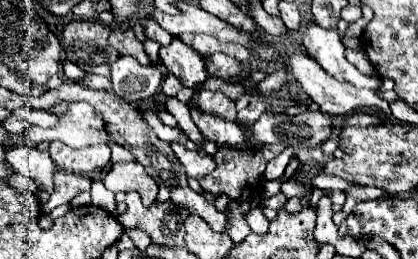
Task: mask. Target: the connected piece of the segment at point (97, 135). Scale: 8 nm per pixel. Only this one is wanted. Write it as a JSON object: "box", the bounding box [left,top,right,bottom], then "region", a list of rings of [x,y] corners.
{"box":[24,102,114,148],"region":[[[86,102],[70,104],[68,110],[60,116],[58,124],[52,128],[40,128],[40,126],[28,126],[24,130],[24,136],[32,142],[52,142],[60,140],[72,148],[80,146],[94,146],[94,144],[112,144],[114,140],[104,130],[102,118],[92,110]]]}

